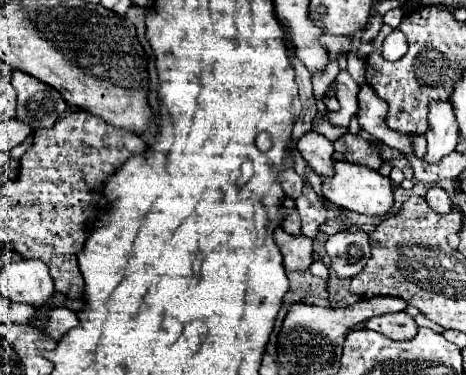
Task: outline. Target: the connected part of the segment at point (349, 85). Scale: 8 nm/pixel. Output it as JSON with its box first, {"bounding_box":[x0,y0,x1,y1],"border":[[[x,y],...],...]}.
{"bounding_box":[336,70,360,108],"border":[[[340,70],[336,76],[336,98],[340,102],[340,108],[358,108],[358,92],[360,86],[348,76],[346,70]]]}

